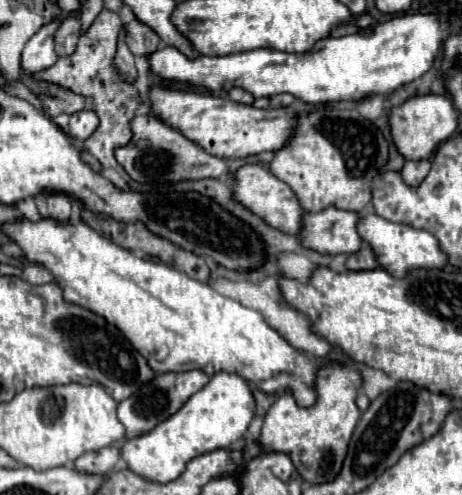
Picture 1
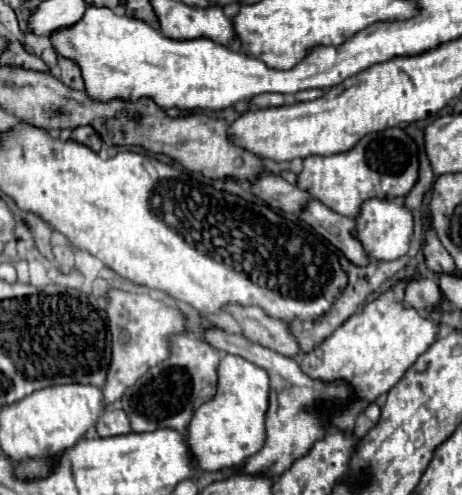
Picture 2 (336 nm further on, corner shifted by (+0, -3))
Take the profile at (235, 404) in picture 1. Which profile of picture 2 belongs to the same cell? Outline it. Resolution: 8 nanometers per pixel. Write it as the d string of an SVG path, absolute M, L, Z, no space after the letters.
M226 354L218 364L216 396L204 402L186 430L186 444L194 466L206 472L240 466L264 444L264 414L268 410L268 374L256 364Z

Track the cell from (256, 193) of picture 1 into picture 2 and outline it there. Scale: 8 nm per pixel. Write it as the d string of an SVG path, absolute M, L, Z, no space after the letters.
M314 198L304 204L300 218L308 226L312 226L322 238L334 244L352 264L368 264L368 256L364 256L364 248L356 240L352 218L332 212L328 206L320 204Z

